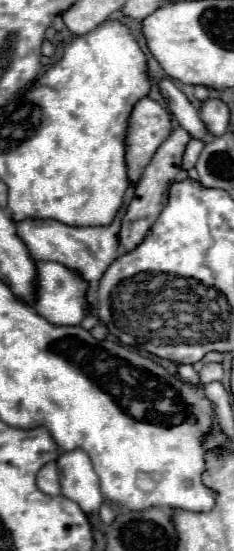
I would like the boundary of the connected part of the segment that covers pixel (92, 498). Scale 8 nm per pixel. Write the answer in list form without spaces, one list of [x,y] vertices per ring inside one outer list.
[[[66,451],[58,457],[62,495],[76,501],[86,513],[96,511],[104,501],[98,475],[92,469],[92,461],[84,451]]]

